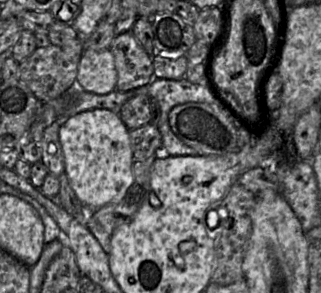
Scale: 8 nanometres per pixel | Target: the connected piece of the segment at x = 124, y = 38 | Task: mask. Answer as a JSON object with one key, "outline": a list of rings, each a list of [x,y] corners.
{"outline":[[[131,31],[118,34],[109,50],[114,56],[117,71],[116,89],[136,90],[154,78],[152,56],[139,44]]]}

